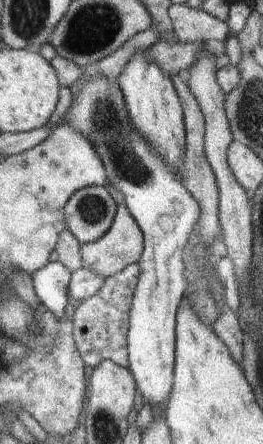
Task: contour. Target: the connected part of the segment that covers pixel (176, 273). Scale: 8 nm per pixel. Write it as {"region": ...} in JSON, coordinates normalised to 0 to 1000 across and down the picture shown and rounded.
{"region":[[[354,171],[300,198],[285,234],[255,243],[209,286],[262,279],[285,297],[331,306],[392,365],[403,403],[475,446],[483,473],[536,516],[548,561],[521,590],[536,617],[498,682],[483,757],[490,833],[544,910],[601,923],[643,901],[658,874],[673,694],[730,646],[696,619],[696,559],[738,541],[764,473],[703,417],[665,401],[658,378],[498,288],[468,225],[468,207],[437,182],[407,171]]]}

